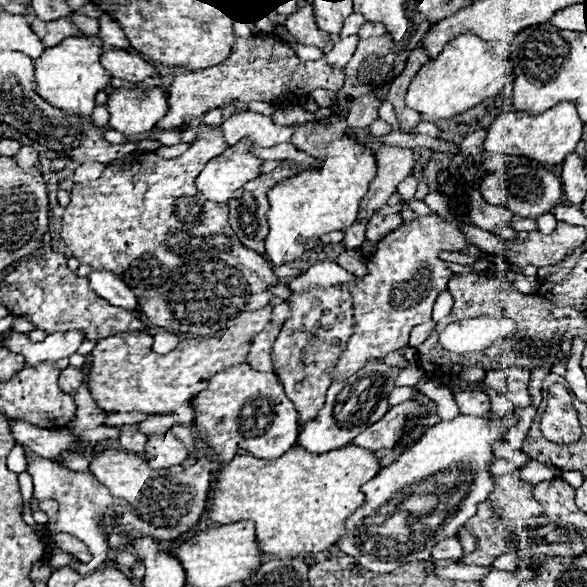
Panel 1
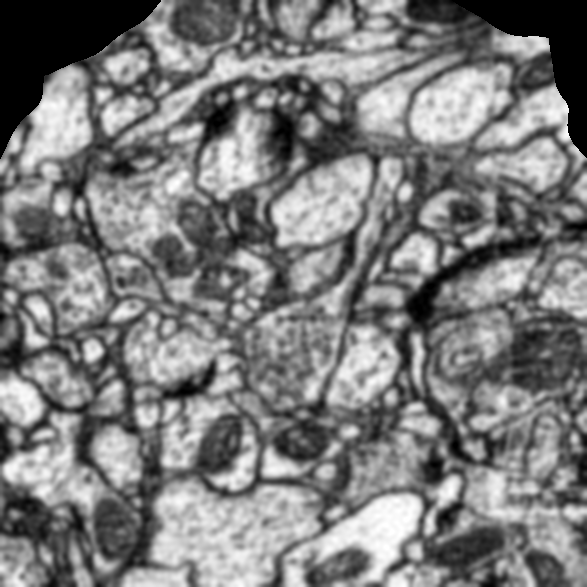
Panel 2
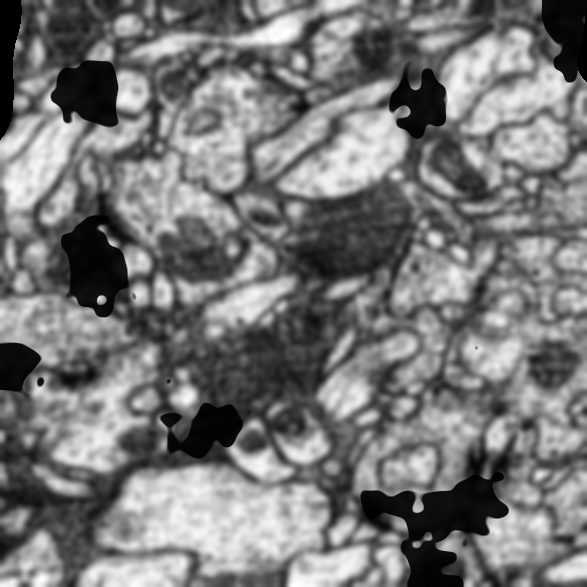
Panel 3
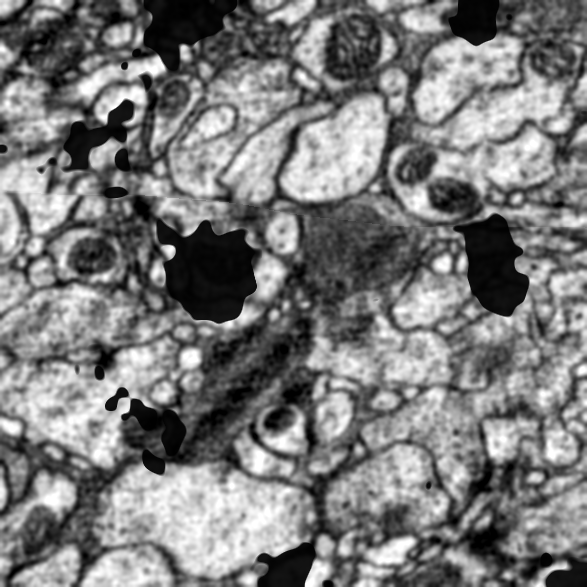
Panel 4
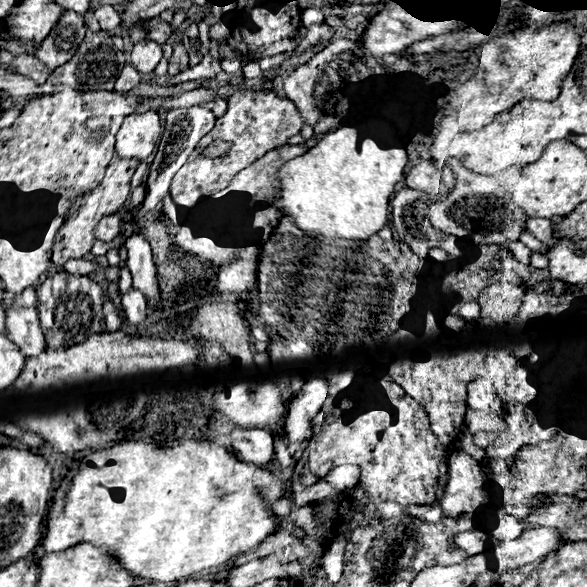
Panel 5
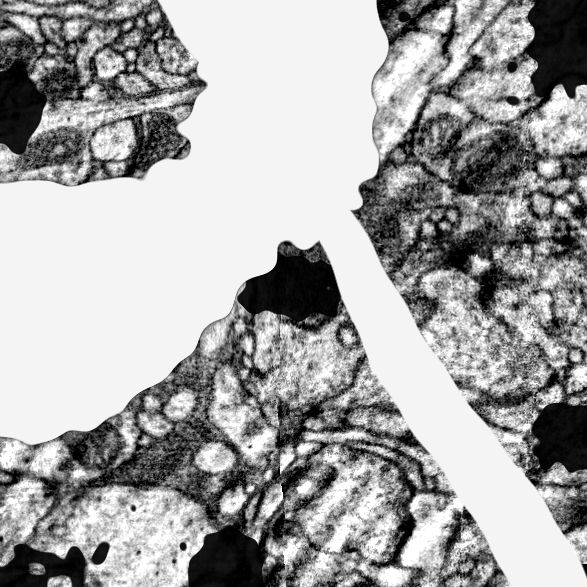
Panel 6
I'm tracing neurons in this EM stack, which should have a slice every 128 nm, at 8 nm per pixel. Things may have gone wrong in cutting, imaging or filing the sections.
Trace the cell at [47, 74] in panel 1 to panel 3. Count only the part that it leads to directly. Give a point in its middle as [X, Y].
[27, 180]

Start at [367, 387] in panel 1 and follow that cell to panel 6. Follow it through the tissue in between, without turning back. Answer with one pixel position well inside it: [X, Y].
[217, 457]

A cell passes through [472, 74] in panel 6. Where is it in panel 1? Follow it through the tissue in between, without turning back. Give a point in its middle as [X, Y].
[550, 65]

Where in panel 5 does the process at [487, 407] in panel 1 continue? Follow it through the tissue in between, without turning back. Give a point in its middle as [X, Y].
[482, 394]

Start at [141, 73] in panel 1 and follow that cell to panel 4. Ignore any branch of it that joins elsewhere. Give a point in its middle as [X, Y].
[118, 36]

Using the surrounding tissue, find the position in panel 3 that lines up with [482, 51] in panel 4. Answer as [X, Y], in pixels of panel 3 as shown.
[496, 42]

